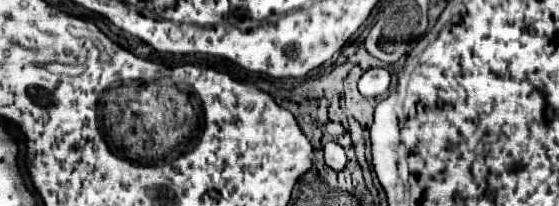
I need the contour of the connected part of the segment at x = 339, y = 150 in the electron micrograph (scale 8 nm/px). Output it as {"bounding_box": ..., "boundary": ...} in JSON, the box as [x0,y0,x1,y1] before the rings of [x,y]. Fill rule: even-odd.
{"bounding_box":[324,142,346,172],"boundary":[[[328,142],[328,144],[324,146],[324,160],[326,160],[326,164],[328,164],[332,170],[340,172],[340,170],[346,166],[344,148],[342,148],[340,144],[336,144],[336,142]]]}

